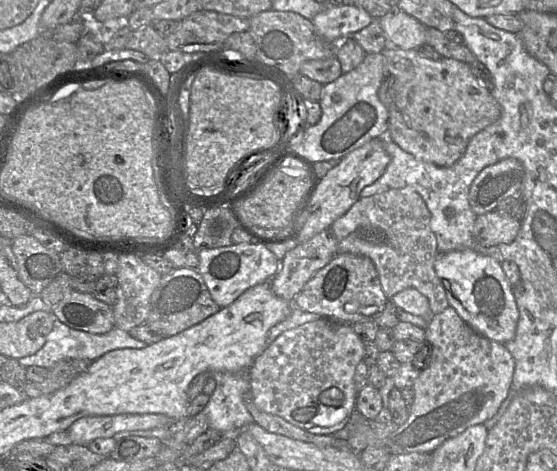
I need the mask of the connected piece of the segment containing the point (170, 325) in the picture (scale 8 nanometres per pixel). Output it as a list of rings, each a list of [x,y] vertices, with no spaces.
[[[175,268],[162,275],[159,285],[150,298],[150,313],[146,323],[164,338],[177,335],[219,312],[221,308],[214,302],[203,277],[198,270]]]

